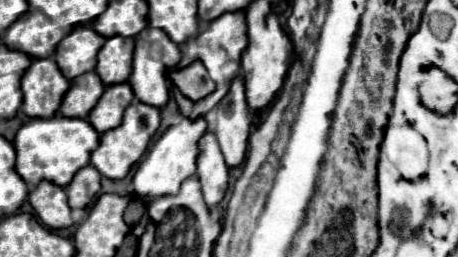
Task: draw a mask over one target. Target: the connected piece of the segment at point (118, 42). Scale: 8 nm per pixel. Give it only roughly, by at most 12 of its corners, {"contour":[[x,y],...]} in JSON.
{"contour":[[110,37],[98,53],[104,85],[130,77],[132,37]]}

